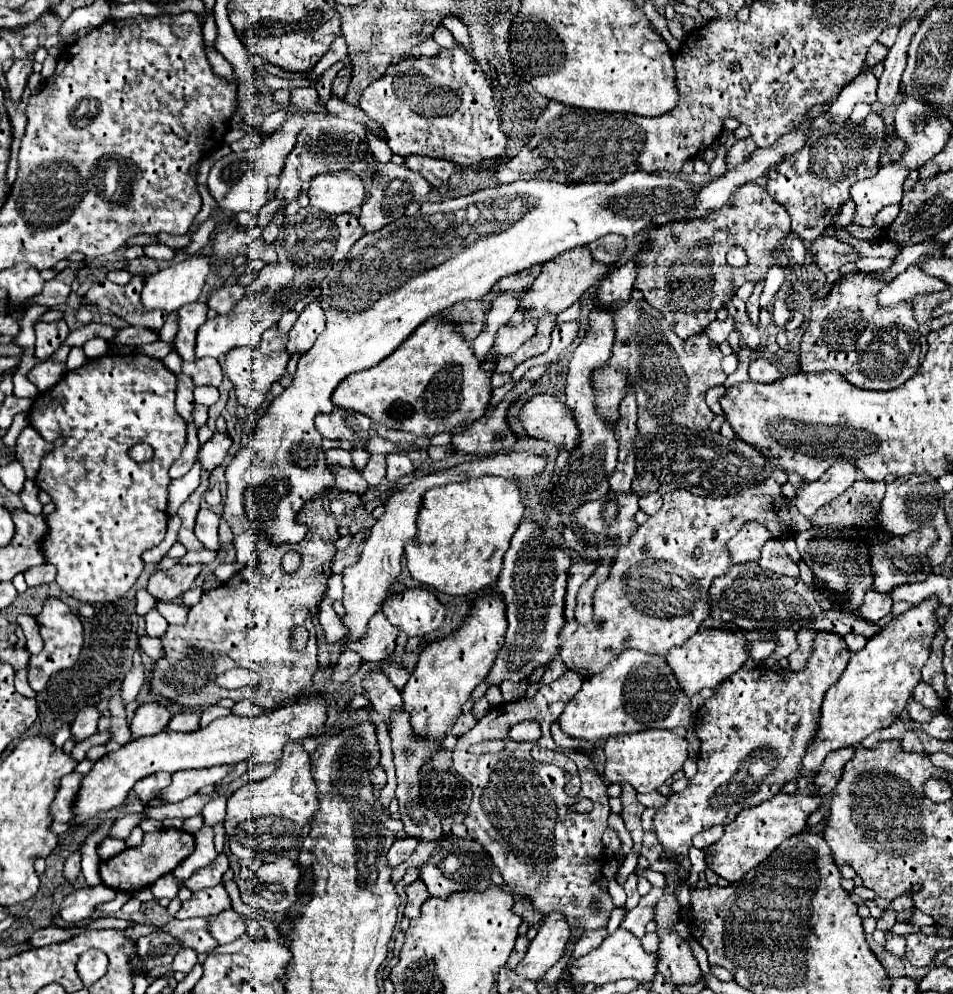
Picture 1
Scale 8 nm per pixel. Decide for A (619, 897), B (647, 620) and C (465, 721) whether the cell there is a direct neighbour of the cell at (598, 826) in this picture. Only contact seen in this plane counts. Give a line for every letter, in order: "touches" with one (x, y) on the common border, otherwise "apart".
A: touches (611, 896)
B: touches (577, 672)
C: touches (468, 730)

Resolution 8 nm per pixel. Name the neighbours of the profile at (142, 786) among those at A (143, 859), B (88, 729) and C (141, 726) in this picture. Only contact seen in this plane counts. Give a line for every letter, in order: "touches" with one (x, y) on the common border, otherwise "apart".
A: apart
B: apart
C: apart

